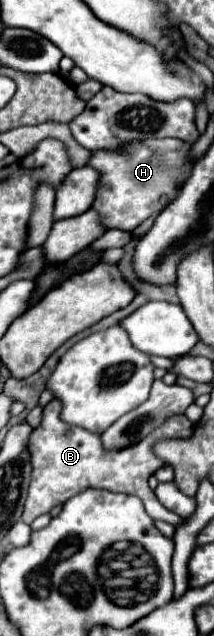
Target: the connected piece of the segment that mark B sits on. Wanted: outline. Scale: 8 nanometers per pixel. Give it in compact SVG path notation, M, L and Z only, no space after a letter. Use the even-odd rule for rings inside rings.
M52 399L44 407L42 423L30 435L28 447L30 447L30 455L32 455L32 481L30 481L28 499L26 499L24 513L22 513L24 523L30 525L38 515L50 513L52 507L56 507L58 503L66 503L70 497L82 493L88 487L136 495L144 503L144 509L152 519L162 519L162 521L168 521L172 525L180 525L184 521L182 517L174 515L172 511L168 511L166 507L162 507L158 503L154 491L148 487L148 477L154 475L154 471L164 465L152 453L152 445L158 439L188 437L194 431L194 425L188 421L186 415L168 417L166 423L156 427L150 435L146 435L142 441L138 441L132 447L106 449L102 445L102 439L98 433L92 433L92 431L86 431L82 427L74 427L74 425L64 423L60 419L60 411L62 411L62 401Z

